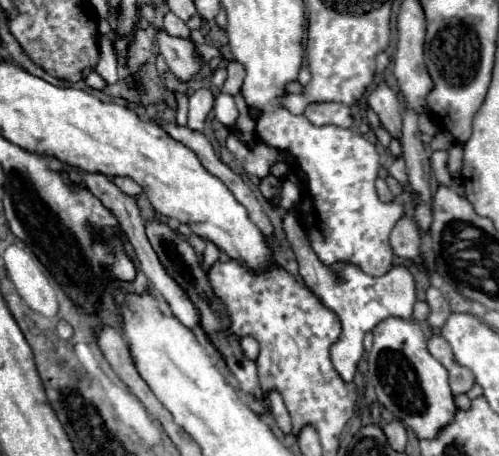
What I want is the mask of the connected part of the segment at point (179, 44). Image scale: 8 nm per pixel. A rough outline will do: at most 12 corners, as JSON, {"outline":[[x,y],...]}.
{"outline":[[154,27],[160,53],[180,81],[198,73],[194,43]]}

